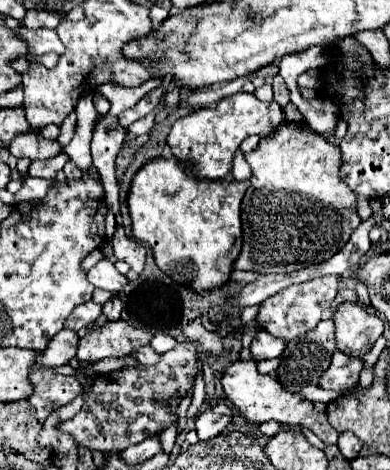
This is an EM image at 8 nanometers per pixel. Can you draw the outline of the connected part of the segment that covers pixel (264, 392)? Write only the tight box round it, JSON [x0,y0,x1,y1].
[222,361,338,445]

